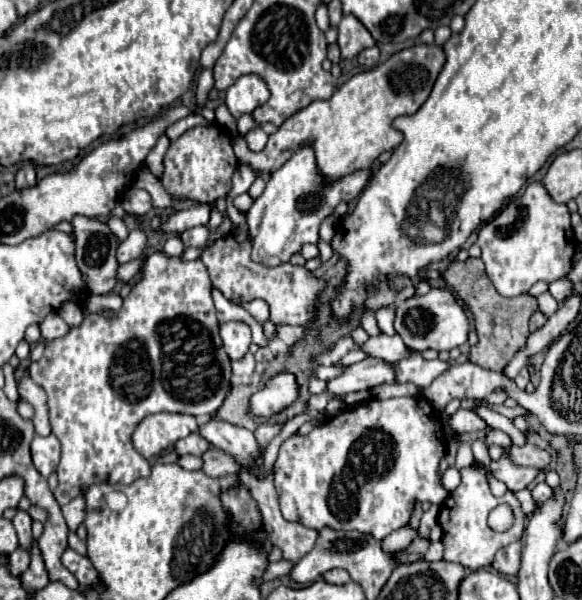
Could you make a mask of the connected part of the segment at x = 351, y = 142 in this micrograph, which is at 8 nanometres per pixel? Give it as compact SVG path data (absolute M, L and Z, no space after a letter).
M416 44L390 56L384 64L368 72L352 76L342 84L332 98L316 100L304 110L290 116L276 134L270 136L262 152L252 152L242 136L232 138L232 148L238 160L248 164L254 172L274 172L286 162L296 148L312 146L316 162L328 180L338 180L362 168L370 168L372 162L386 150L394 150L402 142L402 132L392 128L392 120L402 114L414 114L430 96L436 76L444 66L444 50L436 44Z

